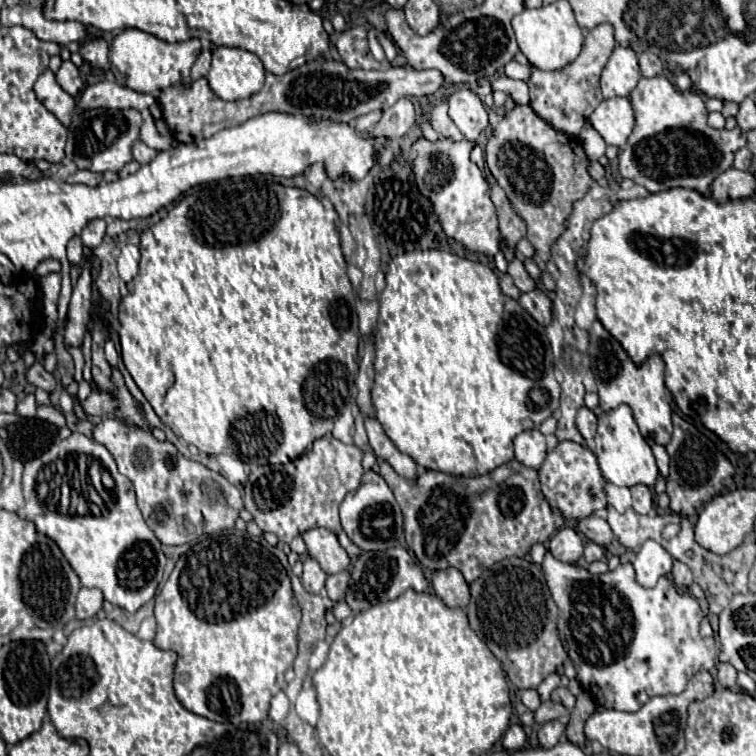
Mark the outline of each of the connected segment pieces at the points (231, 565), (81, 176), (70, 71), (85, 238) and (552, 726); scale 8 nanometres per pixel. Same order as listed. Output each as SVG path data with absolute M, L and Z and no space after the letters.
M217 533L217 535L207 535L203 537L199 543L195 543L185 555L179 557L173 573L169 575L169 579L165 581L161 593L155 597L155 619L157 619L157 637L155 637L155 647L159 649L173 649L179 659L175 665L175 695L177 699L183 703L185 709L207 717L211 721L219 721L219 723L259 723L267 717L269 713L269 701L275 693L285 689L285 671L293 667L293 661L297 657L297 627L301 621L301 609L295 603L293 597L293 589L291 589L291 581L287 577L285 567L281 565L281 561L267 551L263 545L259 545L257 541L245 537L245 535L235 535L235 533Z
M77 171L75 175L67 177L67 183L83 183L83 185L97 185L101 183L101 175L91 171Z
M63 61L59 71L55 73L57 77L57 83L71 95L71 97L77 97L77 93L81 91L83 87L83 81L79 77L79 69L71 63L71 61Z
M93 219L81 233L81 241L85 247L95 249L105 237L105 221L103 219Z
M559 719L539 725L537 737L539 737L539 743L541 743L541 747L545 747L545 749L551 749L553 745L557 745L557 743L559 743L559 739L561 739L561 735L563 735L563 731L565 731L565 725L563 725Z

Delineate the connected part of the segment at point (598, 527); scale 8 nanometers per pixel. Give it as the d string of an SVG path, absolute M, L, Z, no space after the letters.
M589 515L589 517L583 517L577 521L577 531L581 531L587 539L595 541L597 545L605 547L607 543L611 543L613 539L613 531L609 529L607 521L597 517L597 515Z

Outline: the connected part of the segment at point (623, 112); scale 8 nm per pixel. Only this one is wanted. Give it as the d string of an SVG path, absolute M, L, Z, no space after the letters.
M627 97L603 99L591 113L589 123L607 145L623 147L633 131L633 107Z

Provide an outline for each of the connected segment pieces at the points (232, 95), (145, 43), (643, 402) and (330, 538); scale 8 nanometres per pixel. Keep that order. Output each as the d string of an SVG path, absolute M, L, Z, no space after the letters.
M217 47L213 51L209 85L223 101L247 99L263 87L265 69L261 59L241 47Z
M123 29L111 43L111 63L119 73L113 73L117 83L137 93L152 94L158 98L163 89L189 83L189 69L201 53L199 39L187 39L181 43L167 43L139 29Z
M593 321L589 329L589 349L587 355L591 359L591 371L597 379L597 393L601 399L601 409L615 409L621 403L627 403L633 409L639 431L645 439L655 441L659 445L667 445L673 433L671 425L671 405L669 391L665 387L665 363L659 355L647 357L641 365L635 365L621 343L601 325L601 321Z
M315 527L305 531L301 537L307 545L307 553L319 561L325 573L333 575L333 573L339 573L341 569L349 569L351 565L349 555L345 553L345 549L339 545L337 537L329 529Z

